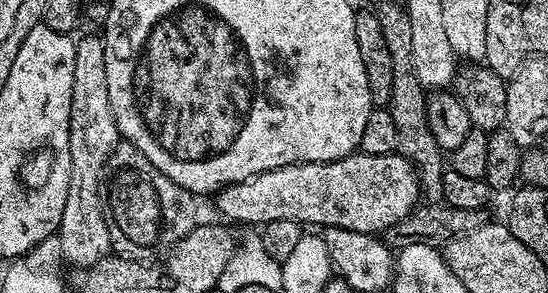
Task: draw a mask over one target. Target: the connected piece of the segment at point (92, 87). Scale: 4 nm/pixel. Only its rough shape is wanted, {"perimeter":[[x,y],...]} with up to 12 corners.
{"perimeter":[[75,41],[70,179],[57,236],[71,267],[111,253],[98,189],[120,141],[106,43]]}

